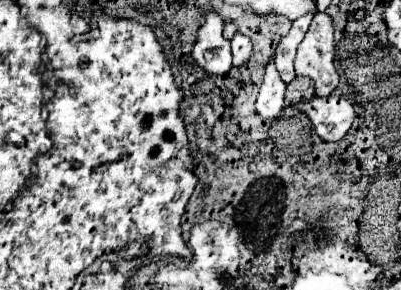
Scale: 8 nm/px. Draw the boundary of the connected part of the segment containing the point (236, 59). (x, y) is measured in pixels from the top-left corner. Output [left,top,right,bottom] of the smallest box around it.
[231,33,253,65]

